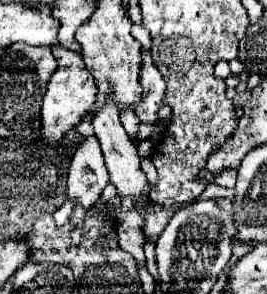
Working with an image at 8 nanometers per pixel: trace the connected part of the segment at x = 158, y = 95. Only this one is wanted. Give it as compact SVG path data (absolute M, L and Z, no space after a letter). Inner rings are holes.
M141 50L143 56L143 68L141 68L141 86L145 86L145 98L141 98L141 110L137 110L137 116L141 122L147 124L155 124L157 122L157 112L163 104L163 96L165 96L165 80L159 74L159 70L153 64L151 52L149 50Z

